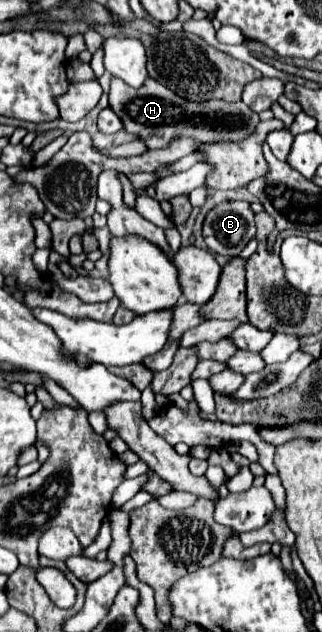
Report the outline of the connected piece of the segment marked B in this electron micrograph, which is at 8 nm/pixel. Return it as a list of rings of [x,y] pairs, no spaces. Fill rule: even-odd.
[[[248,201],[220,203],[204,221],[204,241],[208,249],[226,257],[238,257],[254,235],[254,211]]]

